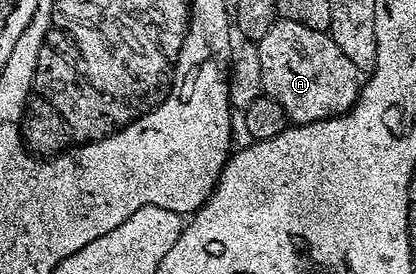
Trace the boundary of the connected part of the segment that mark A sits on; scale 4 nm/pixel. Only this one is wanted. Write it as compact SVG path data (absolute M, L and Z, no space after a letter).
M277 19L257 43L261 55L261 83L266 96L285 107L288 122L308 125L349 113L359 99L361 70L337 47L330 32L313 31Z

